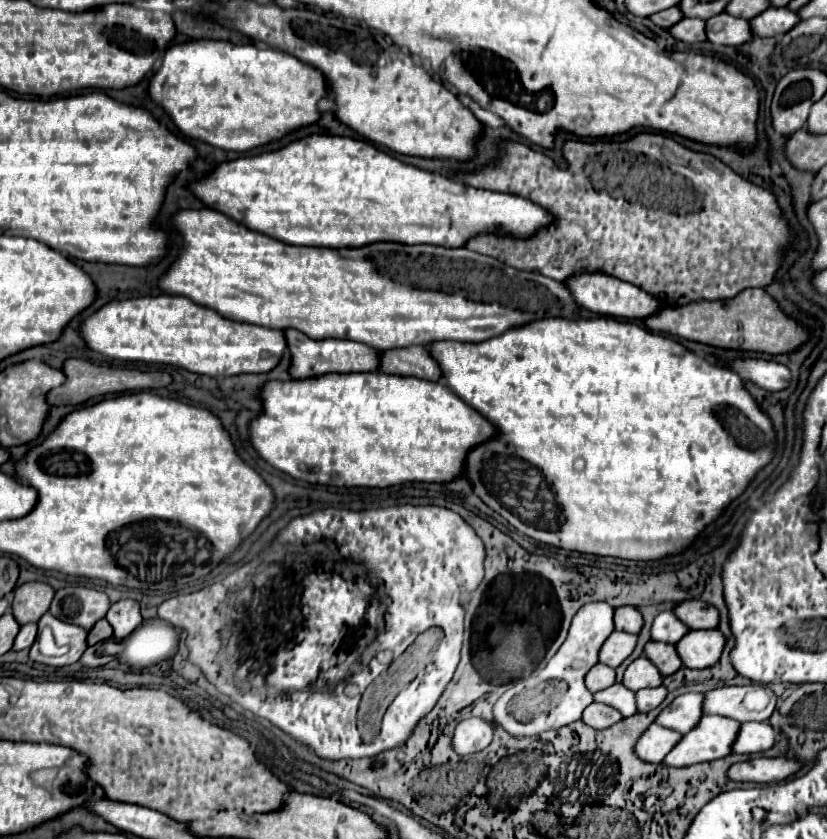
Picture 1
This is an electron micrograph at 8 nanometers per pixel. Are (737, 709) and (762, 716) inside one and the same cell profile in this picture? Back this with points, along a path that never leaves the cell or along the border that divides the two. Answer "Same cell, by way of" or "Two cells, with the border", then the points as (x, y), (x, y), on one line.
Same cell, by way of (759, 716)

